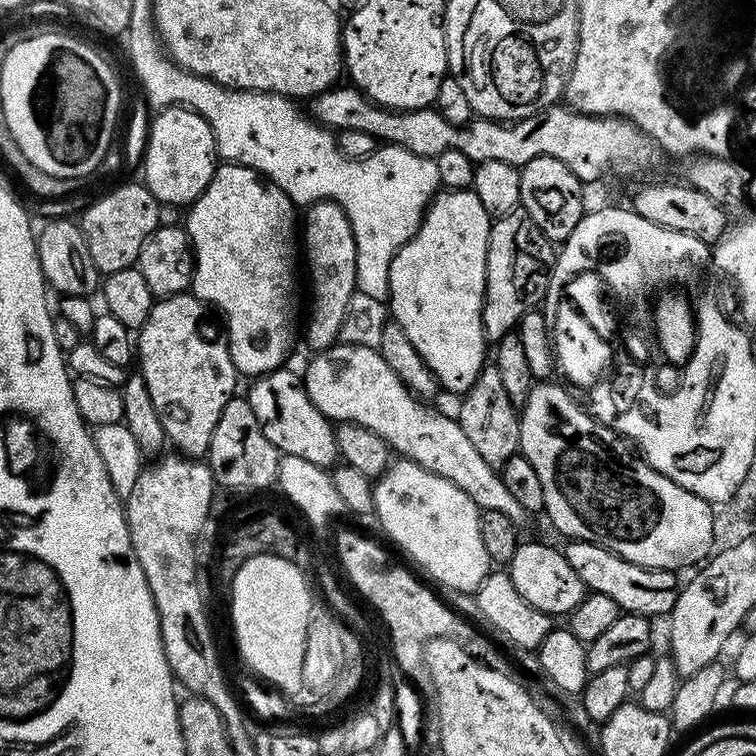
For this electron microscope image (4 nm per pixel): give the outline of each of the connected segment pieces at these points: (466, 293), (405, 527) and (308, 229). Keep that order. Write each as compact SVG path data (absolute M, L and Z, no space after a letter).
M441 190L432 197L432 202L429 204L428 209L425 210L424 220L418 226L416 233L400 247L398 254L394 258L394 262L390 262L390 290L388 291L387 303L390 305L391 319L396 320L398 326L402 326L402 330L406 330L406 338L410 338L410 343L414 346L414 350L418 350L418 354L422 354L422 362L426 362L428 369L436 375L436 383L443 391L445 388L446 391L457 392L457 394L468 392L470 386L474 386L478 374L486 366L486 360L484 360L484 347L486 347L486 341L484 338L482 310L484 309L484 287L486 286L488 235L491 229L492 220L488 215L486 206L482 206L482 202L478 202L478 194L476 192L471 190Z
M403 458L397 459L388 471L375 481L372 493L376 503L375 519L380 519L385 534L417 564L415 567L429 581L437 580L442 587L453 588L456 592L475 593L489 574L490 561L486 554L486 546L482 542L481 509L476 507L472 499L462 494L462 490L458 490L454 482Z
M320 200L317 204L307 205L305 214L302 216L302 260L308 263L308 280L312 283L312 313L308 316L308 344L312 350L323 350L331 348L340 339L342 330L342 318L346 318L346 306L350 306L350 298L358 289L356 286L356 247L354 246L354 230L350 230L350 218L346 218L346 210L338 206L335 200Z

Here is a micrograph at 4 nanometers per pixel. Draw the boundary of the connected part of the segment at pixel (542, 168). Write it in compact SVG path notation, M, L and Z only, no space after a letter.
M543 156L534 158L526 162L520 168L520 181L522 190L520 191L520 208L546 234L546 238L551 240L553 245L559 246L564 243L570 234L574 234L574 226L578 226L580 219L586 215L584 208L584 192L582 181L578 179L566 166L566 162L558 162L558 158Z

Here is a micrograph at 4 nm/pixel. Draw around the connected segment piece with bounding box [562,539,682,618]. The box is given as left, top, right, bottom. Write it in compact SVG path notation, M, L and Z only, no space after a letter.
M571 539L565 544L567 545L563 545L562 548L564 557L589 591L609 595L618 602L621 611L631 615L655 618L655 616L667 617L671 613L682 587L681 581L676 581L675 571L638 566L600 544L585 540Z

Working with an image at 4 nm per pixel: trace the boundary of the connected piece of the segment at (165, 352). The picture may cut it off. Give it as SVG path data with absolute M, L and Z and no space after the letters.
M192 294L161 299L153 303L136 342L138 374L146 382L146 390L150 390L167 443L189 458L207 457L222 406L237 391L238 373L227 343L211 344L200 336L200 315L204 311L205 305Z

